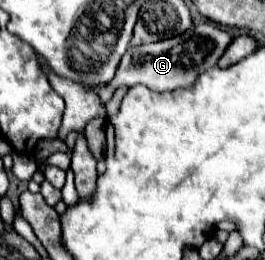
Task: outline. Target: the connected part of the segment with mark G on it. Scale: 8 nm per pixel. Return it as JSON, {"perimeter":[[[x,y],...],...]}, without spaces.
{"perimeter":[[[201,22],[199,26],[193,26],[191,30],[187,30],[185,34],[173,36],[169,40],[161,40],[155,44],[143,44],[143,46],[131,46],[125,52],[115,78],[105,86],[95,88],[95,92],[101,96],[103,102],[107,102],[111,98],[113,90],[121,84],[129,84],[129,86],[145,84],[147,88],[157,90],[157,92],[187,88],[195,82],[195,78],[201,72],[205,72],[217,64],[217,60],[223,56],[223,52],[231,44],[231,40],[233,40],[233,34],[229,30],[225,30],[217,24]]]}

